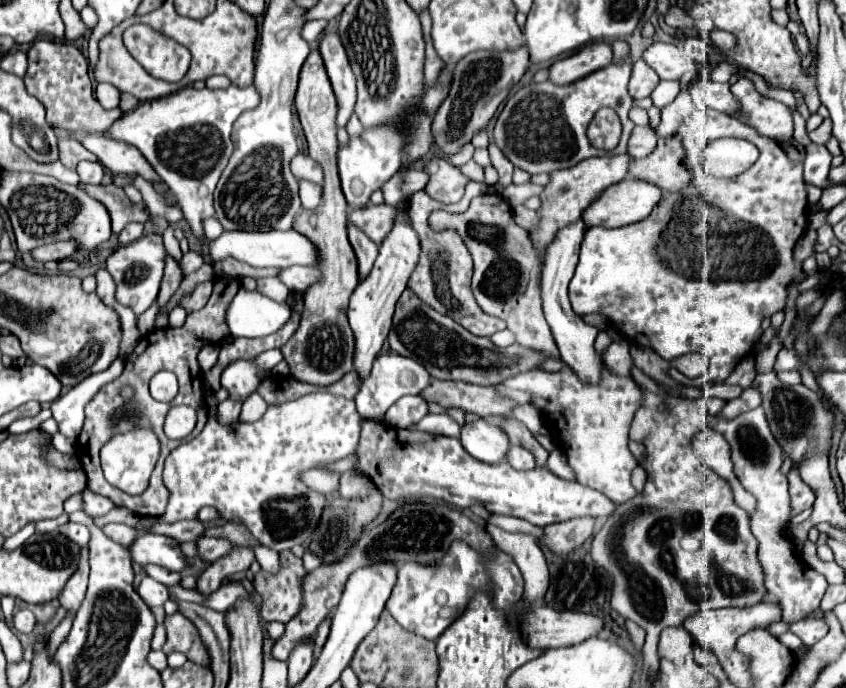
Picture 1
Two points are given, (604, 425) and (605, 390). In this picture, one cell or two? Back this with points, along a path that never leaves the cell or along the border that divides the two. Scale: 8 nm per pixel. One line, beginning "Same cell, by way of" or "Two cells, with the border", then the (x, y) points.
Same cell, by way of (605, 425)

